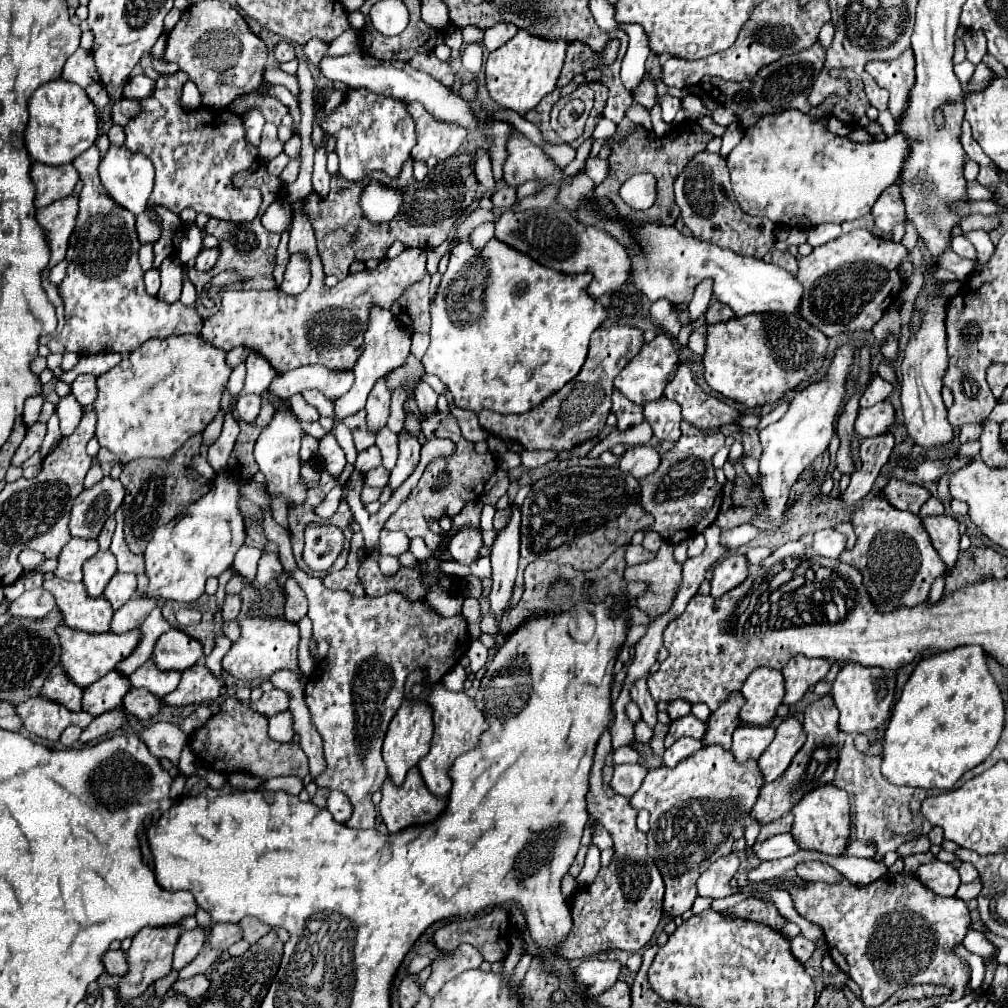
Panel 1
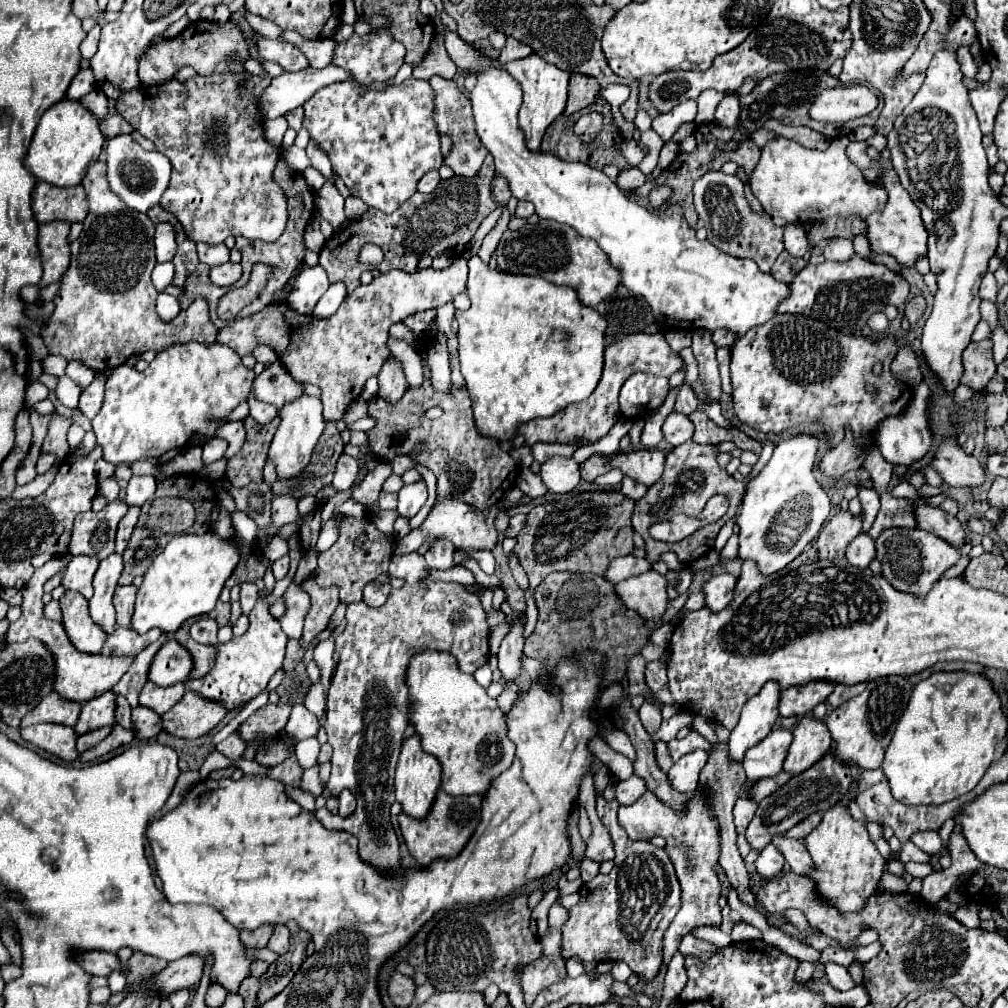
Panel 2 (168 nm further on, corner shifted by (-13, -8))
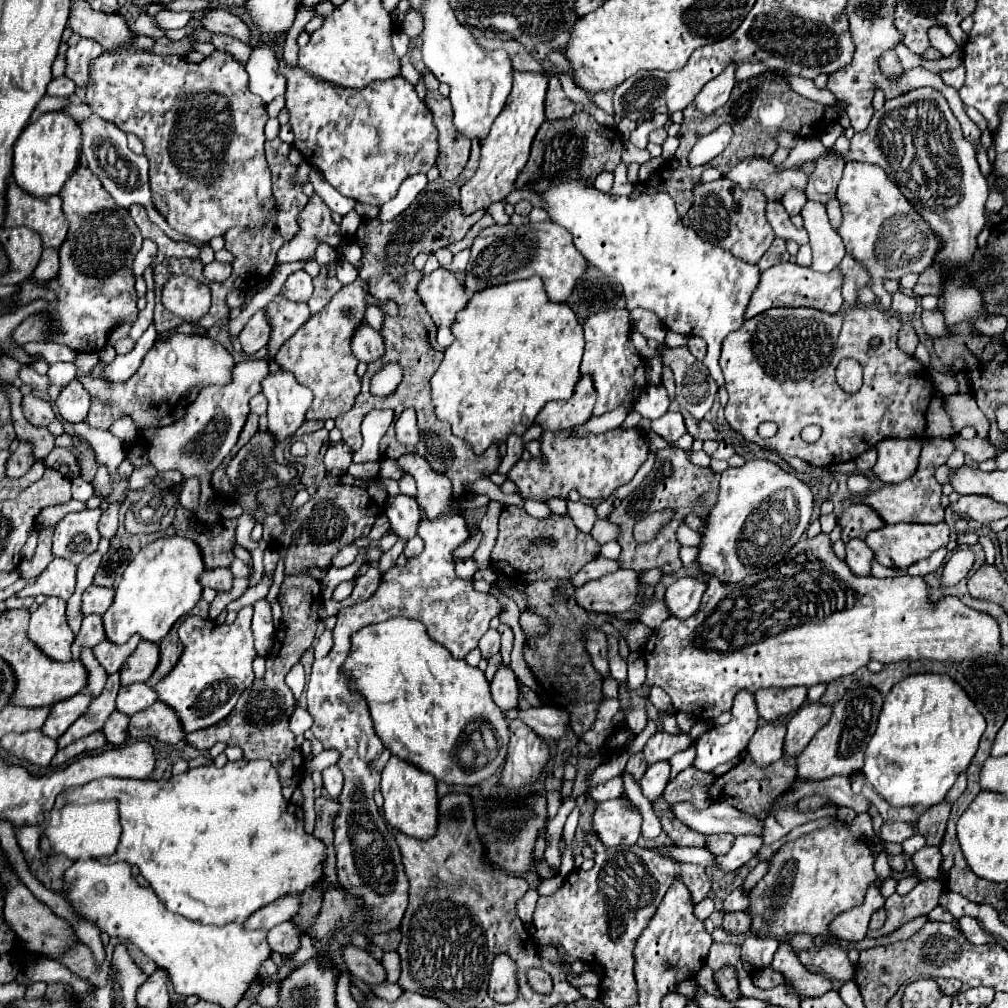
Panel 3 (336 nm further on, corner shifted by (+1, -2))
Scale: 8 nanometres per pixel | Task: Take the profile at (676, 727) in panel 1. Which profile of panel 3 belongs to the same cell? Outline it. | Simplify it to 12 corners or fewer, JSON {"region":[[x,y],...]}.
{"region":[[655,733],[645,749],[649,765],[667,761],[693,745],[683,735]]}

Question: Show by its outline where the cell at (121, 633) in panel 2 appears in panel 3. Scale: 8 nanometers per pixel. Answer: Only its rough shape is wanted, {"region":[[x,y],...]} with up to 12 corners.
{"region":[[139,635],[115,645],[105,639],[93,647],[93,655],[107,675],[117,673],[135,651]]}

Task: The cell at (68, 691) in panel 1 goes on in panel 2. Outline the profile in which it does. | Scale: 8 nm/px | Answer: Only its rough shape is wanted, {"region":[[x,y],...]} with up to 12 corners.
{"region":[[55,691],[21,721],[75,725],[83,703]]}

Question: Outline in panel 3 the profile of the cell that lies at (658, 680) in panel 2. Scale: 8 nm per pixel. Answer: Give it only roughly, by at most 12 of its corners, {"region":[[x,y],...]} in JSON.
{"region":[[661,687],[651,689],[651,703],[657,711],[675,715],[671,699]]}

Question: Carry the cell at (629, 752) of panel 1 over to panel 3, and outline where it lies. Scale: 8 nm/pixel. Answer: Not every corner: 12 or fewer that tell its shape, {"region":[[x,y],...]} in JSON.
{"region":[[553,705],[519,711],[541,739],[565,735],[569,717]]}

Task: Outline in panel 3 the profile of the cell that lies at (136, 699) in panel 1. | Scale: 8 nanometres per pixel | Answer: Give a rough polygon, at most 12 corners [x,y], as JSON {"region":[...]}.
{"region":[[113,711],[103,725],[113,745],[127,741],[129,717]]}

